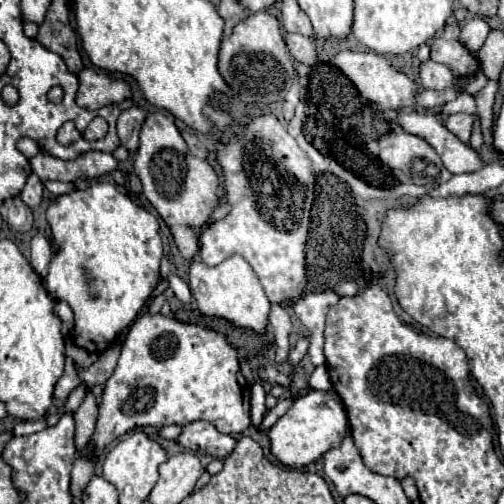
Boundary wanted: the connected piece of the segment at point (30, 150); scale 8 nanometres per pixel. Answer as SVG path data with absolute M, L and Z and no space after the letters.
M17 140L17 150L25 154L25 158L33 158L35 154L39 154L39 146L33 140Z

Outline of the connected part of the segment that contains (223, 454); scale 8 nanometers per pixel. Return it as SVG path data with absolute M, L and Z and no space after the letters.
M207 422L185 424L183 430L181 430L181 434L179 434L179 438L175 442L181 444L183 448L187 448L187 450L209 454L209 456L219 458L219 460L227 458L233 452L235 444L237 444L235 438L217 432Z

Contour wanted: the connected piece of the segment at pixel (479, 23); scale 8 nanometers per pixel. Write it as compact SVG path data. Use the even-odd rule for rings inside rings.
M473 16L473 18L469 18L469 20L465 22L465 26L463 26L463 30L461 30L461 42L463 42L471 52L477 52L477 50L483 46L489 30L491 30L491 28L489 28L489 24L487 24L485 18Z

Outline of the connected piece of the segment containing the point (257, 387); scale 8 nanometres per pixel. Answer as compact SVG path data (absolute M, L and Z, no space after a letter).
M255 382L251 386L251 422L259 430L261 430L261 422L263 422L265 412L267 412L267 408L265 408L265 390L259 382Z

